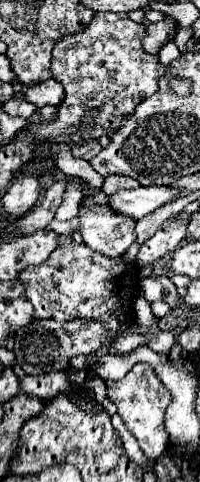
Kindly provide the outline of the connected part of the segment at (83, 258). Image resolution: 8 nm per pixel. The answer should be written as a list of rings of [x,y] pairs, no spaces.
[[[60,236],[58,246],[46,262],[24,268],[18,282],[26,284],[24,298],[34,306],[34,318],[66,320],[98,320],[110,334],[124,334],[138,330],[140,324],[132,320],[132,304],[138,298],[138,270],[134,264],[120,258],[106,258],[90,250],[84,242],[76,244],[72,236]]]

